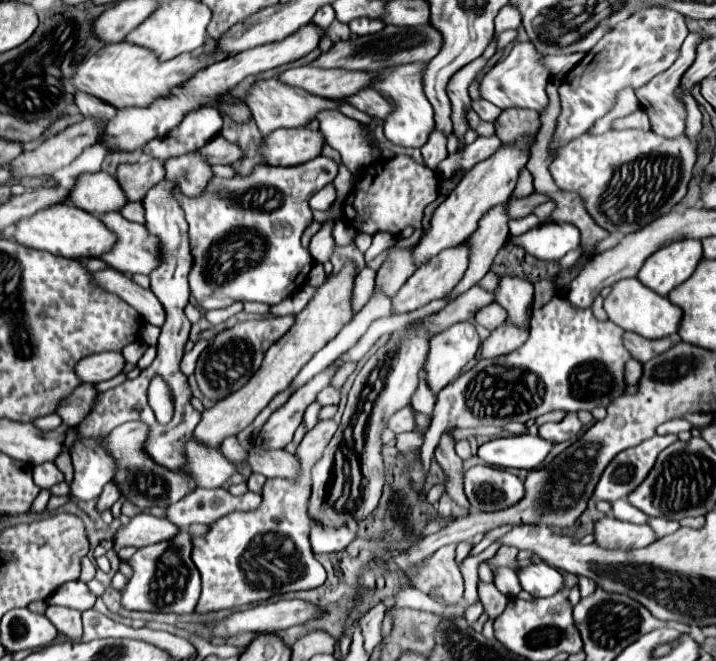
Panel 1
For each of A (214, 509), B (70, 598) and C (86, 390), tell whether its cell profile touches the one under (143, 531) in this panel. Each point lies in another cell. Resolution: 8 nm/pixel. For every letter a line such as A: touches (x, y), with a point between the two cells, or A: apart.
A: touches (172, 522)
B: apart
C: apart

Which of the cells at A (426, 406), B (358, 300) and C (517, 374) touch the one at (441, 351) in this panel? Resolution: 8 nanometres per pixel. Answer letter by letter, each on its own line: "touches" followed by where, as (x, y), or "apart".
A: touches (428, 385)
B: apart
C: touches (448, 383)

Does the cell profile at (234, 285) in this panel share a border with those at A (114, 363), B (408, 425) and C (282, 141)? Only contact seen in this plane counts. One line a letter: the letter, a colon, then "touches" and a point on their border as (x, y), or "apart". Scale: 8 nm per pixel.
A: apart
B: apart
C: touches (291, 165)

